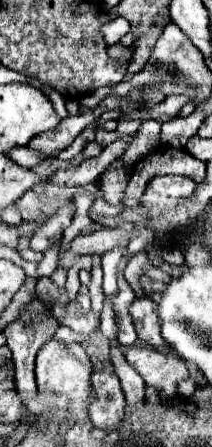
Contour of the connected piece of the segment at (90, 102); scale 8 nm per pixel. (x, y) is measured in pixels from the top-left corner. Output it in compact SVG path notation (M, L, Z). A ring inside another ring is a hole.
M114 85L107 87L100 87L90 94L86 94L79 99L81 106L88 108L95 108L97 104L103 99L104 95L109 93Z

